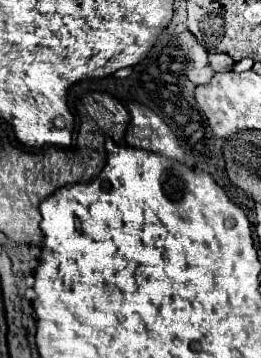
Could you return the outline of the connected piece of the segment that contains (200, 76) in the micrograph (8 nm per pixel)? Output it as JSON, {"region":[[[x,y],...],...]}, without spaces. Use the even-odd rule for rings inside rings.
{"region":[[[207,65],[207,67],[203,67],[203,69],[191,69],[187,77],[189,77],[189,81],[195,83],[195,85],[207,85],[213,75],[215,75],[213,69]]]}

